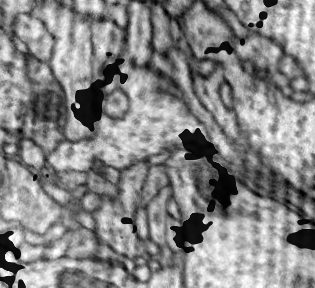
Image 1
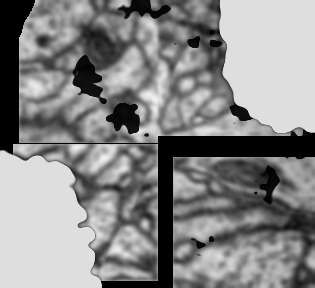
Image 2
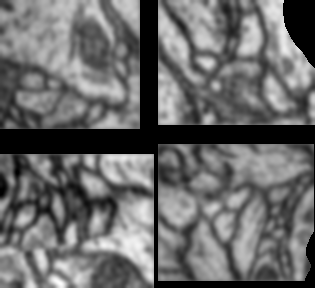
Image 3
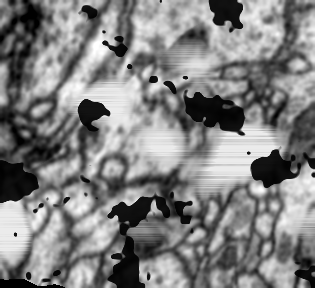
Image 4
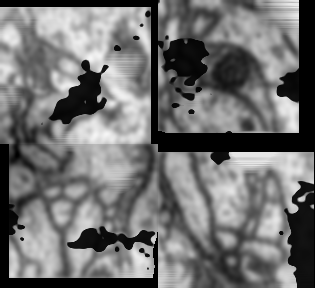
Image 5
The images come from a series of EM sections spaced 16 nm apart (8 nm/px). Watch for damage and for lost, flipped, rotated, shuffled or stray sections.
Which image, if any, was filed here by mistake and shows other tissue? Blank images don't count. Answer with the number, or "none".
none

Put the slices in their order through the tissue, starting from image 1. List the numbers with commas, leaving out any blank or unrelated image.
1, 2, 4, 3, 5

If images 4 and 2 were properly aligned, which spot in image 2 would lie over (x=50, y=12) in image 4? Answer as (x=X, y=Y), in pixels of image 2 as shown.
(x=257, y=278)

